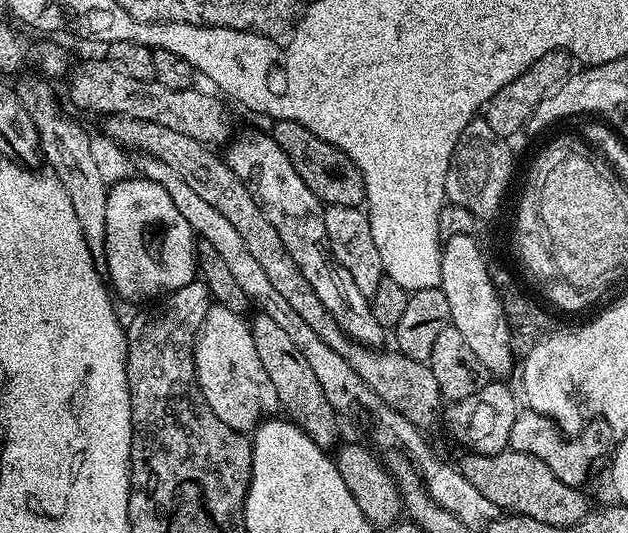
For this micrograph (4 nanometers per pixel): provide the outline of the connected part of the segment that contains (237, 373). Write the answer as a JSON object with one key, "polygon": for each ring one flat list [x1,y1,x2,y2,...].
{"polygon":[[214,305,204,317,194,341,194,372,204,401,228,429,253,432,263,419,279,410,276,388,268,373,264,373,264,365,260,365,250,324,243,316,232,313,232,309]]}

